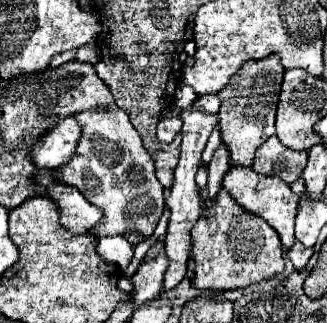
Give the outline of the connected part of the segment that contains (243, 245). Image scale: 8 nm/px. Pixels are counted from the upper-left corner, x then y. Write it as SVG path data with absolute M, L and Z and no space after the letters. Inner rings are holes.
M222 188L214 200L208 200L208 208L202 208L200 220L192 228L192 256L196 260L196 278L194 284L200 290L236 290L246 288L250 284L256 284L264 278L270 278L274 274L280 274L284 270L284 258L282 258L282 242L278 234L256 214L248 214L236 200L230 198L230 194Z

